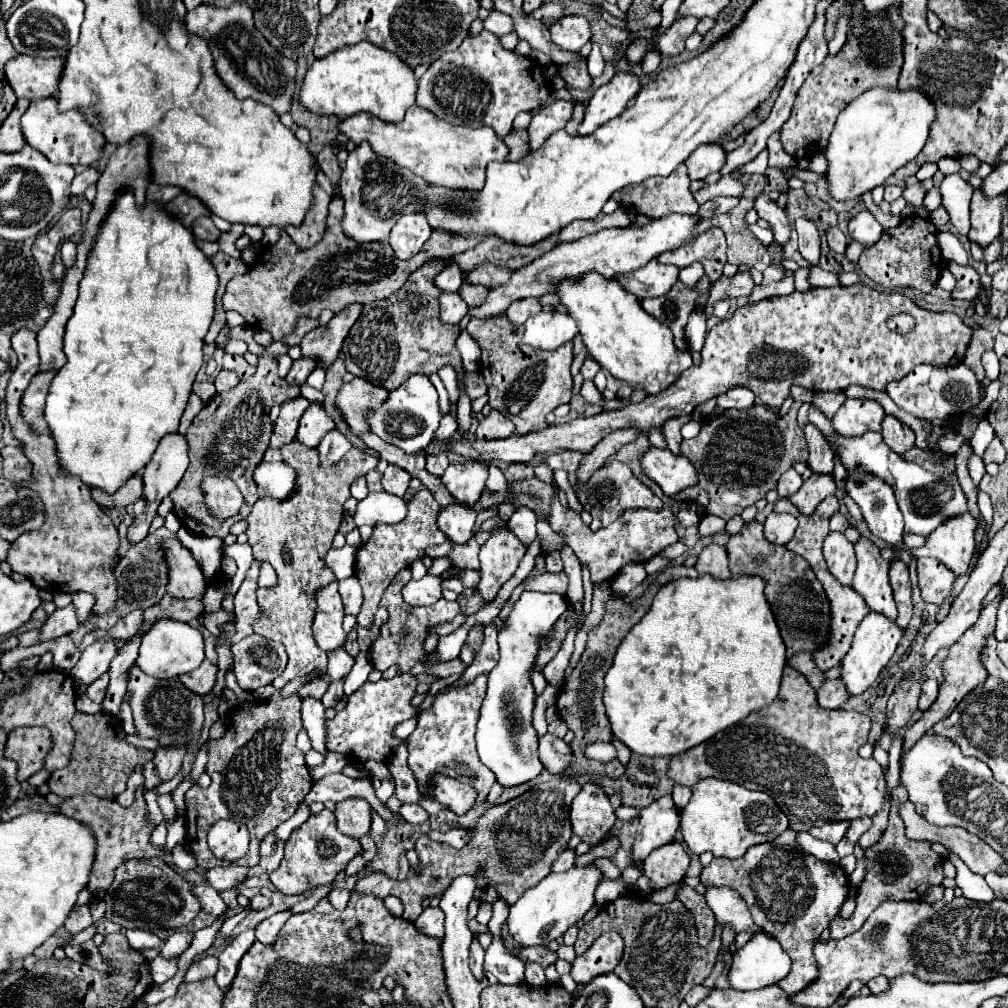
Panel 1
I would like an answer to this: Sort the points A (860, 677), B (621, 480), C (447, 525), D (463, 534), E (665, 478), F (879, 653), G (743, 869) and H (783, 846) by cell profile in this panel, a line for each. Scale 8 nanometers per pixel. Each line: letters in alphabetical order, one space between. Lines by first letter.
A F
B
C D
E
G H

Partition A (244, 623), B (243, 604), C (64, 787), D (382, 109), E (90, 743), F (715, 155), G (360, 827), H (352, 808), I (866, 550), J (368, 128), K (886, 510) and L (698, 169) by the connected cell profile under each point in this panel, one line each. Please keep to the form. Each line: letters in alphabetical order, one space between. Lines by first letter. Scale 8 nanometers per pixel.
A B
C E
D
F L
G H
I
J
K

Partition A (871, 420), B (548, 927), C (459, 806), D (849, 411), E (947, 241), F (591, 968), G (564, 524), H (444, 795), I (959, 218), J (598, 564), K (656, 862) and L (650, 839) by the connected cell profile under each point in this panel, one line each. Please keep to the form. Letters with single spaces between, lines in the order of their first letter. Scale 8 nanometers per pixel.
A D
B
C H
E
F
G J
I
K
L

